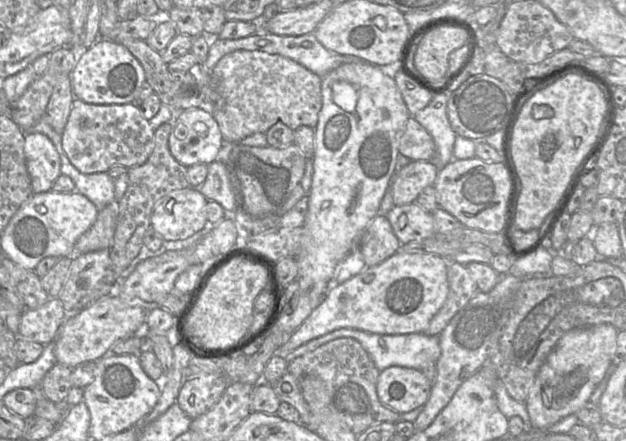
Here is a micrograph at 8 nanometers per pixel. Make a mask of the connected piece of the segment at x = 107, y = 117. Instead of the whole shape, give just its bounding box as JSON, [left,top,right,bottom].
[61,99,154,174]

